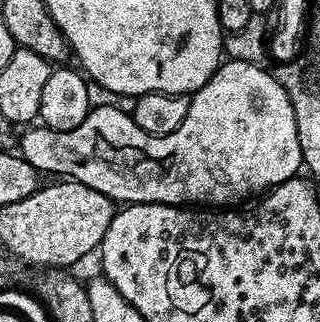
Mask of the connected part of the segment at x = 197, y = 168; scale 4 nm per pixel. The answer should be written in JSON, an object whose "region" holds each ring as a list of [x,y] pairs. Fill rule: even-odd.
{"region":[[[225,59],[213,76],[198,91],[191,93],[186,118],[182,118],[180,125],[165,136],[146,134],[146,130],[142,130],[142,126],[138,126],[129,113],[123,112],[114,105],[106,105],[88,111],[86,118],[82,118],[82,122],[78,122],[78,126],[74,126],[74,130],[54,130],[43,126],[32,126],[25,129],[20,140],[20,148],[18,148],[19,155],[41,174],[49,172],[52,175],[49,177],[52,178],[77,180],[98,190],[98,194],[106,194],[114,202],[119,202],[124,206],[129,204],[175,204],[177,206],[211,206],[216,210],[224,210],[229,206],[243,205],[245,202],[267,193],[269,189],[277,188],[282,182],[293,179],[299,173],[296,171],[301,171],[304,163],[302,146],[298,142],[298,126],[296,125],[294,106],[284,87],[276,81],[275,75],[269,69],[267,72],[264,68],[266,67],[252,64],[250,61]]]}

